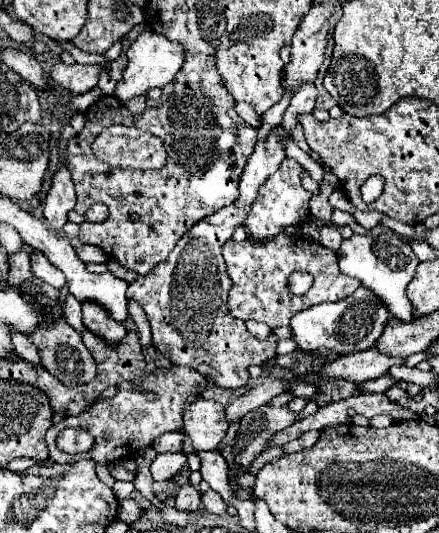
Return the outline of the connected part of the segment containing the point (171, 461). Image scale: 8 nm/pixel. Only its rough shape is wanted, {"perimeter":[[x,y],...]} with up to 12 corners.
{"perimeter":[[157,454],[151,464],[155,482],[173,478],[187,466],[187,456]]}

